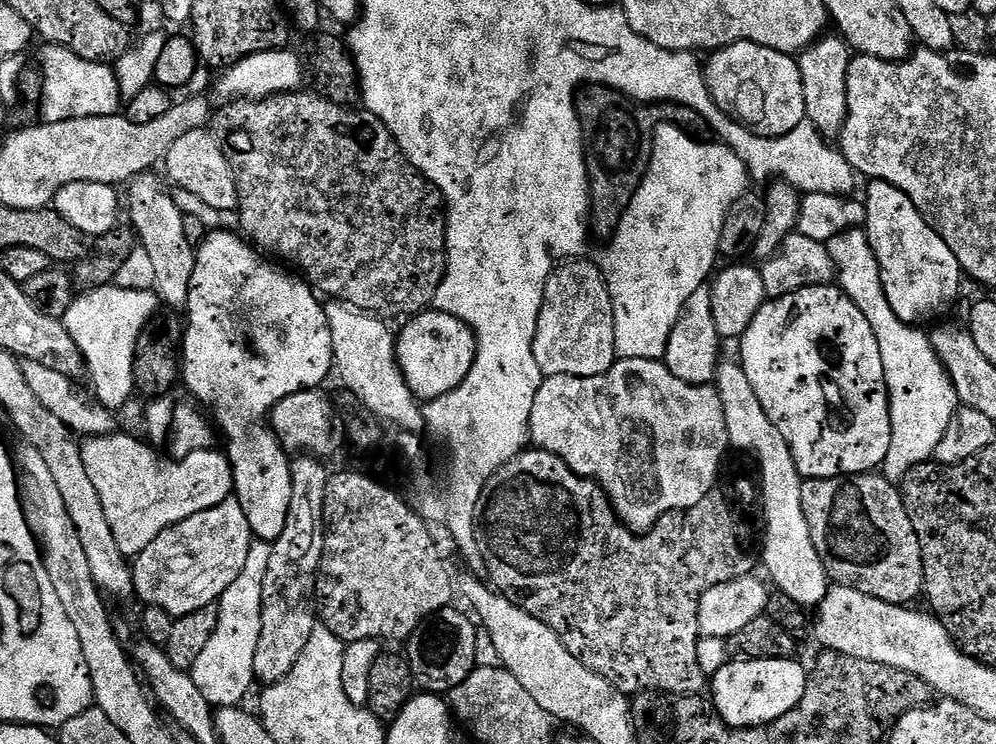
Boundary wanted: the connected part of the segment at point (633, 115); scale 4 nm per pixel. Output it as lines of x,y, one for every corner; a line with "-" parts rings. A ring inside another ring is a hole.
589,84
576,97
576,116
584,135
584,161
588,164
590,228
604,238
616,232
634,194
648,173
652,138
662,124
675,124
693,138
703,137
709,126
694,110
681,104
642,104
603,84

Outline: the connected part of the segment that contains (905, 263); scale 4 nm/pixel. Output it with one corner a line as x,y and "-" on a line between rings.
873,180
867,186
868,193
862,196
862,203
866,210
863,227
868,233
874,258
878,258
886,302
890,302
890,310
894,310
894,314
898,314
902,322
913,326
925,326
924,324
928,323
931,325
936,322
931,320
938,319
943,314
944,308
950,307
960,296
962,273
958,258
954,250
950,250
950,246
946,246
944,239
926,222
926,218
916,209
914,202
910,202
910,198
906,198
906,194
898,190
898,186
890,186
890,182
881,180

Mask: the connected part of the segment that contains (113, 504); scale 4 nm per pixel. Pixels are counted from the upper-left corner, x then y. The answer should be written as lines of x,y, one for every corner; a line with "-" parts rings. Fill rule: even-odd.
122,432
89,436
81,443
80,453
86,474
90,474
90,482
94,482
98,498
102,498
114,542
118,542
118,550
126,558
146,550
162,530
190,518
190,514
210,510
210,506
218,506
218,502
233,495
232,467
223,451
203,448
188,456
167,458
160,464
143,439
135,440

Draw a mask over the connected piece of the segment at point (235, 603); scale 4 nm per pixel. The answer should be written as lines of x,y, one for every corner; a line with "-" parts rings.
256,540
250,546
246,566
242,574
230,582
230,586
218,601
220,617
216,629
203,641
204,649
198,654
198,662
191,668
192,681
210,702
213,709
235,708
243,705
252,684
257,683
254,674
254,653
258,650
258,638
262,634
262,582
266,582
266,566
270,566
271,543

